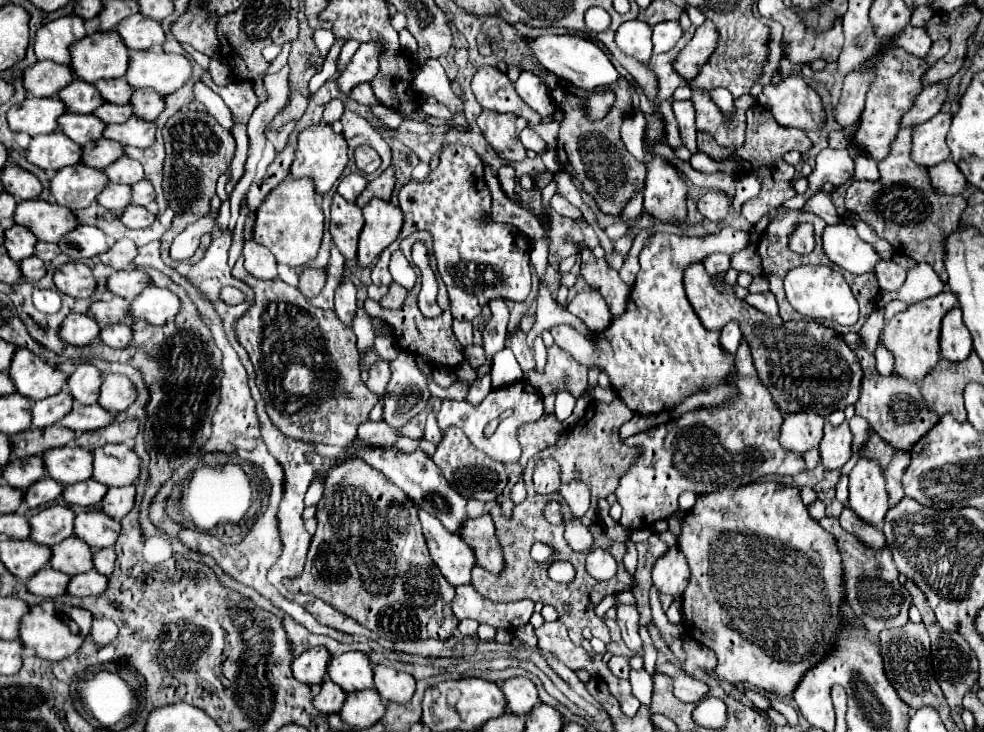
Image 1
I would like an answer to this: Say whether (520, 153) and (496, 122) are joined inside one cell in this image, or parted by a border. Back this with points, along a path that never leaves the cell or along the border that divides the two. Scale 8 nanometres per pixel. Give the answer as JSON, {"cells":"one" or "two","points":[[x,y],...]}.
{"cells":"one","points":[[504,137]]}

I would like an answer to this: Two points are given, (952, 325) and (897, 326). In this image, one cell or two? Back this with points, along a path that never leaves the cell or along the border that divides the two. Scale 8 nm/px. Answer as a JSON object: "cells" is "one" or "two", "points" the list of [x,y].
{"cells":"two","points":[[941,358],[940,333],[942,321],[943,318],[946,316],[946,313],[948,313],[948,311],[951,311],[955,306],[958,305]]}

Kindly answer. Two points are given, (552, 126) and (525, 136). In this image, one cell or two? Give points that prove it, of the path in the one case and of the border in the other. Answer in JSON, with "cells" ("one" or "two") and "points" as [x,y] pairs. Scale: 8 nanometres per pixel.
{"cells":"two","points":[[527,128],[533,129],[533,131],[535,131],[537,135],[543,137],[547,145]]}

